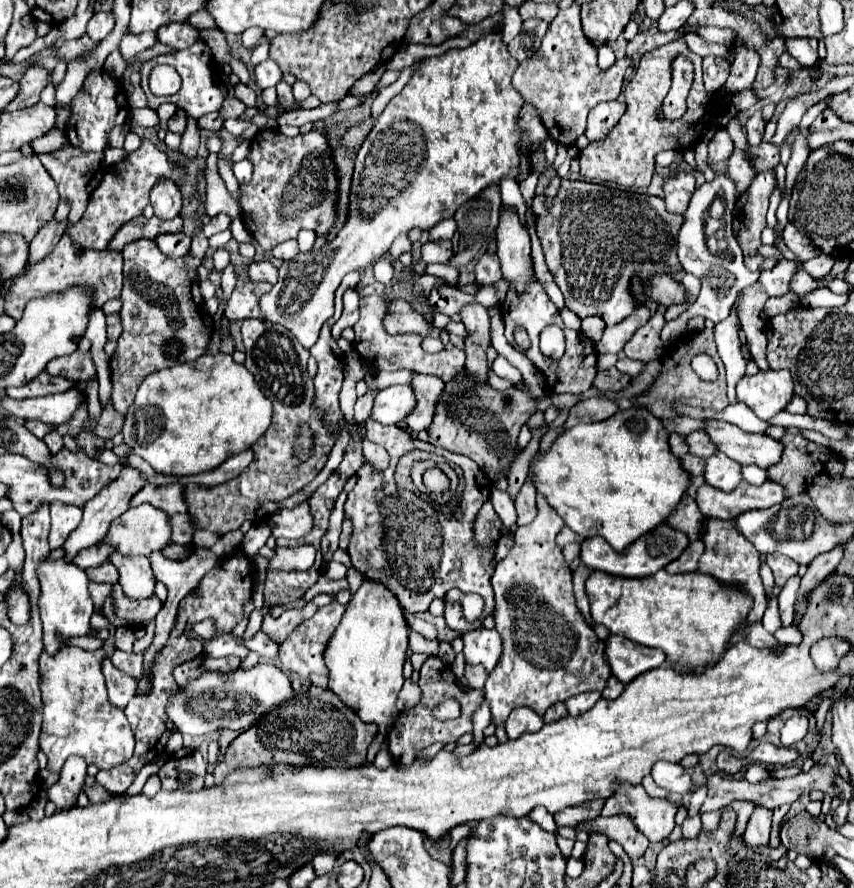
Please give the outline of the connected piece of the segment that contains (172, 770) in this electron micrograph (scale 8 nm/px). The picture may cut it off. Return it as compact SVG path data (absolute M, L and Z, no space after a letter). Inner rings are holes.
M182 748L182 750L178 750L176 754L172 754L172 758L170 758L170 760L160 768L160 772L158 772L162 783L162 790L172 792L172 790L182 788L182 784L178 784L176 776L178 776L180 772L184 772L184 770L192 772L192 782L188 784L188 788L190 788L192 792L196 792L196 790L200 790L200 788L204 786L207 762L204 762L202 754L200 754L196 748Z

